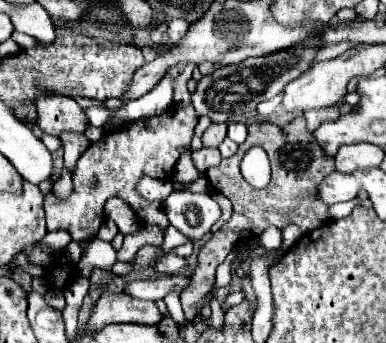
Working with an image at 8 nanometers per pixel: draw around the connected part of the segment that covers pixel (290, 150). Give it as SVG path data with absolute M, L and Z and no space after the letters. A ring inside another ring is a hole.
M301 114L293 122L285 124L283 128L275 126L275 124L269 124L269 122L251 124L249 126L249 136L239 146L239 150L231 158L223 158L219 166L207 170L209 182L221 194L225 194L231 200L233 216L199 250L199 264L197 264L197 268L193 272L195 288L191 288L191 292L187 292L187 296L181 296L183 312L185 312L185 318L189 322L193 322L193 318L195 318L195 304L205 300L215 290L215 270L229 256L229 252L235 248L235 244L239 240L251 238L251 236L259 236L261 232L265 232L271 226L283 230L289 224L297 224L297 226L301 226L301 230L305 234L309 234L309 232L317 230L319 226L323 226L327 222L327 206L319 204L319 200L315 200L315 188L333 170L335 170L333 158L325 158L323 156L323 150L315 142L313 134L305 128L305 118ZM251 146L263 146L263 150L269 154L271 168L273 168L271 182L265 188L261 188L261 190L251 188L243 180L241 170L239 170L239 162L241 162L243 154Z

